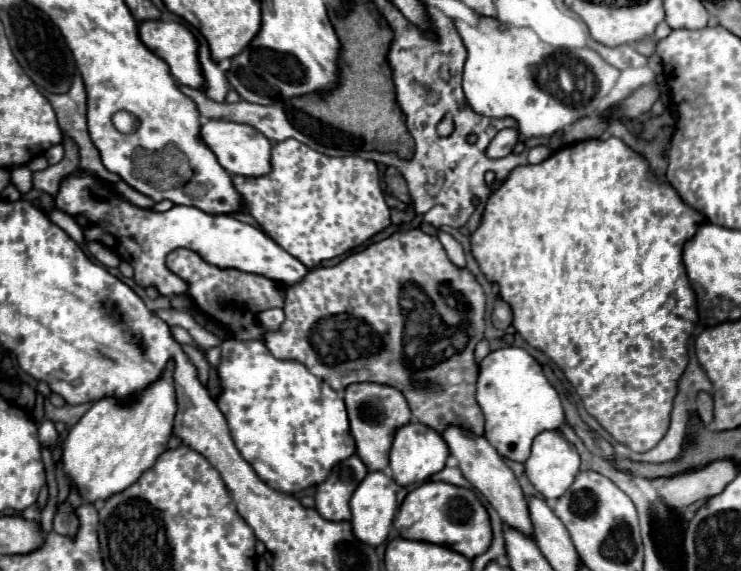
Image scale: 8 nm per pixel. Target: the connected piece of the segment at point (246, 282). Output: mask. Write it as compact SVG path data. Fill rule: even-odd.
M178 248L168 254L166 266L188 284L188 296L198 304L202 312L224 324L238 340L264 340L264 332L258 324L258 314L270 308L282 308L286 298L285 287L274 280L254 280L254 274L218 268L200 258L194 250Z

